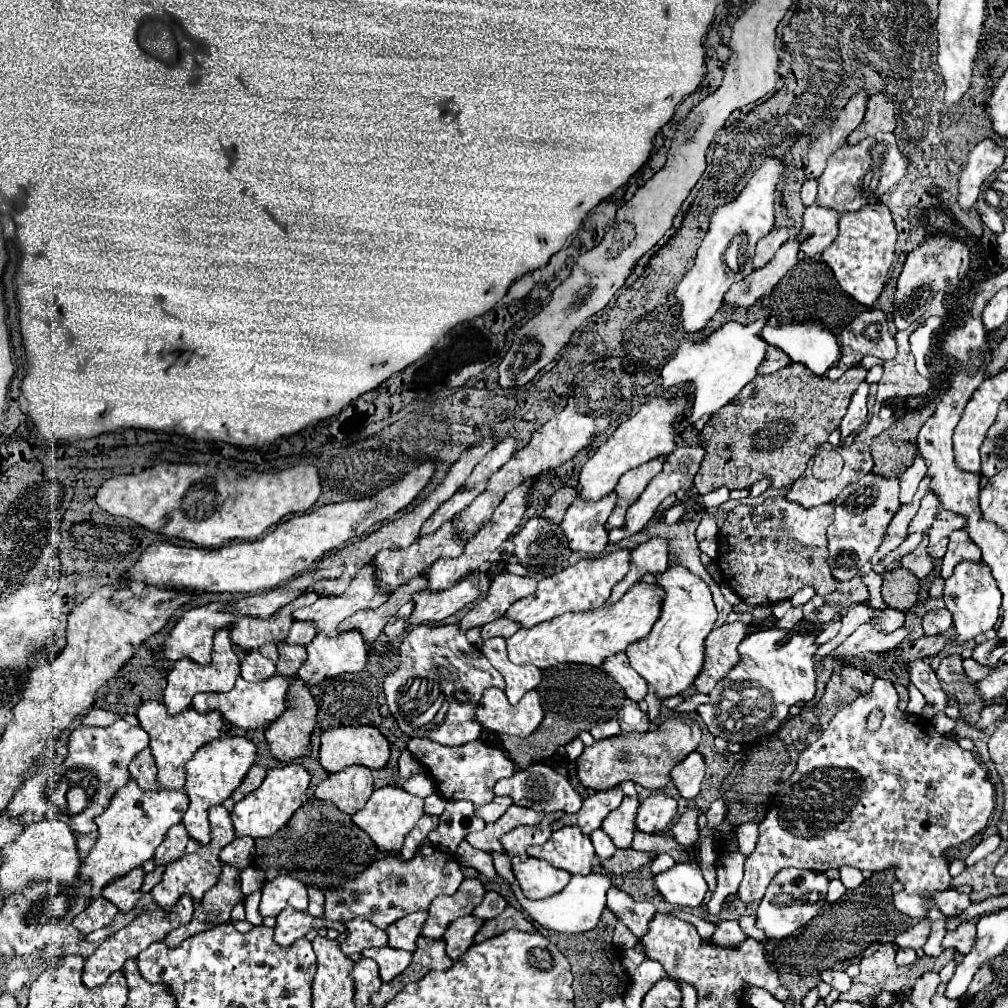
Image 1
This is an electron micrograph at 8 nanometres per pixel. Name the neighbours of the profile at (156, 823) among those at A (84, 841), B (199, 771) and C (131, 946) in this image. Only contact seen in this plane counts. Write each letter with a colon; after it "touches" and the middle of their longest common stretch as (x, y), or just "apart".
A: touches (93, 846)
B: touches (188, 803)
C: apart

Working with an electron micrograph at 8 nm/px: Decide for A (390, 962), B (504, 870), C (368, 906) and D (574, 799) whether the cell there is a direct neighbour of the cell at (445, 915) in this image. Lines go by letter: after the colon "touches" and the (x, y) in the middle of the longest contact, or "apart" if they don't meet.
A: apart
B: apart
C: touches (446, 895)
D: apart

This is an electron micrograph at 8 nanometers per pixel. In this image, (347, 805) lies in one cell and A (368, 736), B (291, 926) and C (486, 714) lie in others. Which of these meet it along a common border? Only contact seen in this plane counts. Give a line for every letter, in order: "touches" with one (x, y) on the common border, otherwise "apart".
A: touches (351, 765)
B: apart
C: apart

